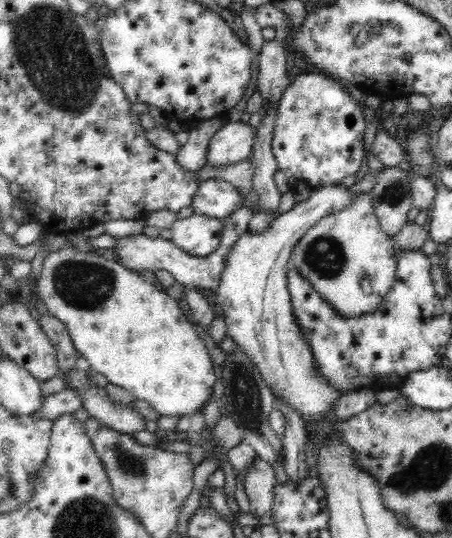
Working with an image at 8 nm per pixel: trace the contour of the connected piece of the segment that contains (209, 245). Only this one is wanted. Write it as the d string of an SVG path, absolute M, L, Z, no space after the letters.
M193 214L177 219L171 230L171 241L181 250L194 257L204 257L217 250L223 227L219 219Z

